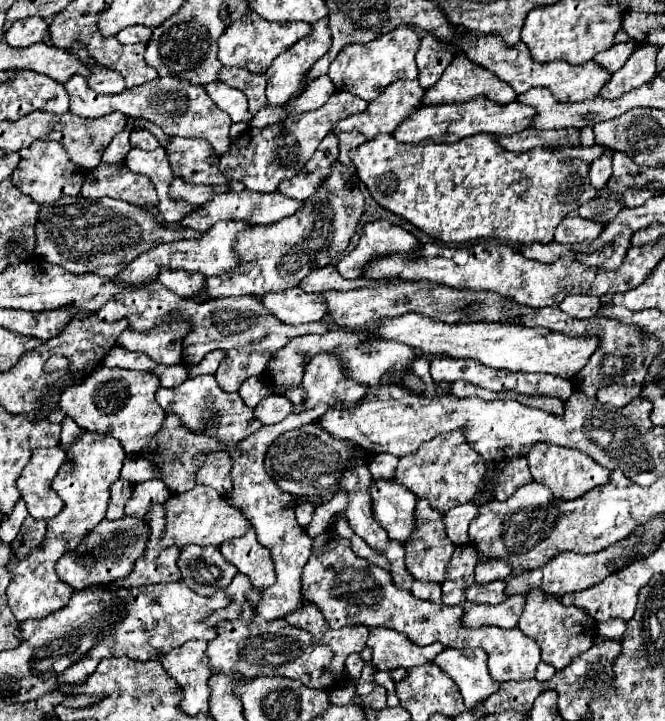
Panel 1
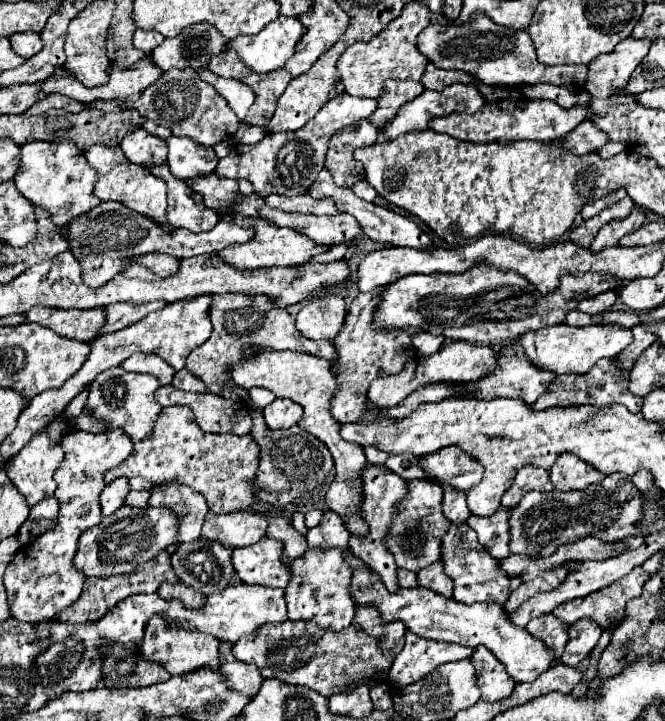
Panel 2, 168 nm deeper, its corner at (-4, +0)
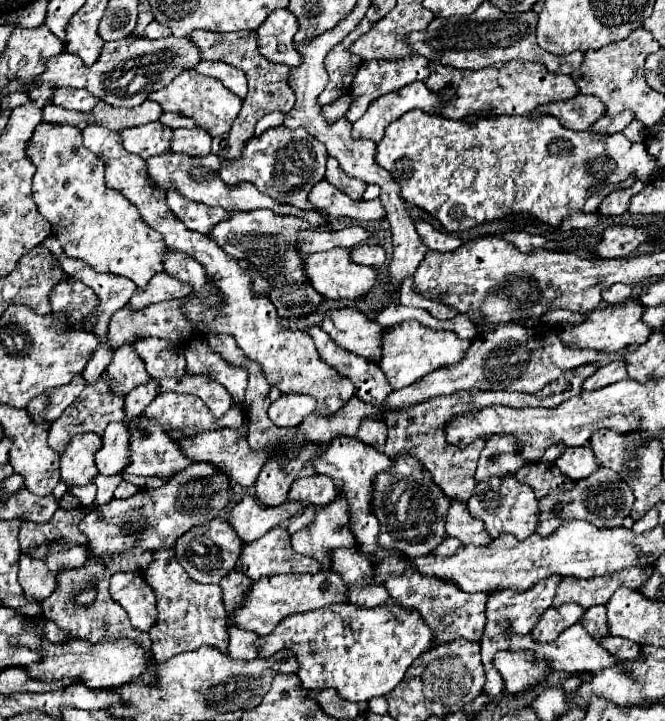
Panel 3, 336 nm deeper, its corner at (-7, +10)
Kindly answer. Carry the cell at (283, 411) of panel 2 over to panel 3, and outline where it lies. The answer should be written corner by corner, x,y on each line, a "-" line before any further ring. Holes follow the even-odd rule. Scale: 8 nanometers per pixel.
282,395
276,401
272,401
268,415
274,425
278,427
296,427
302,423
302,419
310,413
314,413
316,401
308,395

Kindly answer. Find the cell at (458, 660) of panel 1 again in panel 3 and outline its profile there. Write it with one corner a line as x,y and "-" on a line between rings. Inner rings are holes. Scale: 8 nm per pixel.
524,651
496,653
494,667
502,675
504,689
508,693
518,693
522,689
528,689
552,671
544,661
536,661
534,653
524,653

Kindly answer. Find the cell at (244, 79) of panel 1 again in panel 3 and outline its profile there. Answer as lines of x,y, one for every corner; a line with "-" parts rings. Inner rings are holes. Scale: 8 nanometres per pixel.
192,31
190,33
192,41
198,45
200,49
200,59
204,61
224,61
224,63
230,63
232,67
236,69
242,69
244,75
248,77
248,85
250,85
250,93
246,95
244,99
244,105
240,109
240,115
236,117
230,133
228,133
228,157
230,159
236,159
240,157
240,151
244,147
244,143
254,137
254,125
260,117
264,117
266,113
272,113
272,111
280,111
280,113
288,113
292,107
294,107
294,91
290,91
290,67
288,65
278,65
278,63
272,63
268,59
264,59
260,53
258,53
258,43
256,43
256,33
250,31
250,33
242,33
242,31
236,31
236,33
210,33
210,31

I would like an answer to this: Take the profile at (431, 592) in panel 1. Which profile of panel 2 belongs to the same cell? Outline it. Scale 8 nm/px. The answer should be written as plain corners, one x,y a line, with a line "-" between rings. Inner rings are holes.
439,559
431,567
425,567
423,571
419,571
417,579
419,579
419,587
433,589
435,593
441,593
445,597
453,595
453,579
445,573
443,559

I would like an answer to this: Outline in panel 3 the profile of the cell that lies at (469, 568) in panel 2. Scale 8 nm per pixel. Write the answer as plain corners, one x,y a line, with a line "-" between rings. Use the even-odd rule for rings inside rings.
452,501
446,517
446,535
456,537
462,545
490,545
492,537
488,535
480,519
472,517
464,503

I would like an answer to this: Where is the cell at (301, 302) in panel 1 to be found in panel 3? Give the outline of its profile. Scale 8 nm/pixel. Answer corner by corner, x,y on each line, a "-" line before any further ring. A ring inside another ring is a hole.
356,307
330,309
324,315
320,329
324,329
340,347
362,355
368,361
378,363
382,357
382,349
378,349
380,325
368,319

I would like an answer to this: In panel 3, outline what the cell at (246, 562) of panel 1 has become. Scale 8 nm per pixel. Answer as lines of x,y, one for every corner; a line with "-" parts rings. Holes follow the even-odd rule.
274,527
264,537
242,547
240,553
242,571
250,579
280,573
318,573
320,563
294,553
290,547
290,533
286,529

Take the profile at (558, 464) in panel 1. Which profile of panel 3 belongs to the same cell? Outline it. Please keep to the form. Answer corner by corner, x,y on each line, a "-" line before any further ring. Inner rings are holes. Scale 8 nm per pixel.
588,445
582,447
574,447
574,449
566,449
558,459
556,459
558,469
568,475
572,481
584,479
590,473
594,473
600,465
598,459
594,457
594,451
590,451

